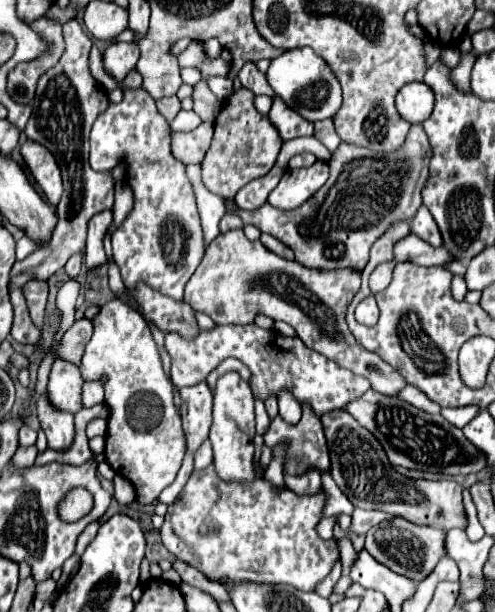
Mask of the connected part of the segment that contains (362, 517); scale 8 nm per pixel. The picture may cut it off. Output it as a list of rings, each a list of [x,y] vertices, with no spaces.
[[[355,510],[349,532],[361,534],[363,530],[369,530],[373,524],[379,524],[379,522],[385,522],[385,520],[391,520],[391,518],[397,518],[397,516],[395,516],[395,514],[387,514],[387,512],[377,512],[377,510],[375,510],[375,512]]]

